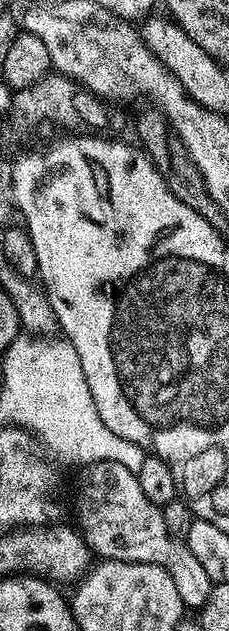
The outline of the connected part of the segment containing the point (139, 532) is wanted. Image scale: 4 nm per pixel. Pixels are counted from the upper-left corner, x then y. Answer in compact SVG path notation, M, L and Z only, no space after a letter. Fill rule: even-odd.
M100 462L89 465L86 476L86 485L78 496L78 520L80 533L86 540L87 546L95 557L102 560L123 560L132 562L141 560L148 564L155 564L168 574L172 574L172 582L176 582L176 590L180 590L180 598L187 609L201 610L210 598L212 587L207 571L200 566L199 559L192 554L186 545L185 539L179 538L170 532L168 524L164 520L162 508L159 505L148 502L144 490L140 490L138 474L128 470L128 466L120 466L118 462Z

